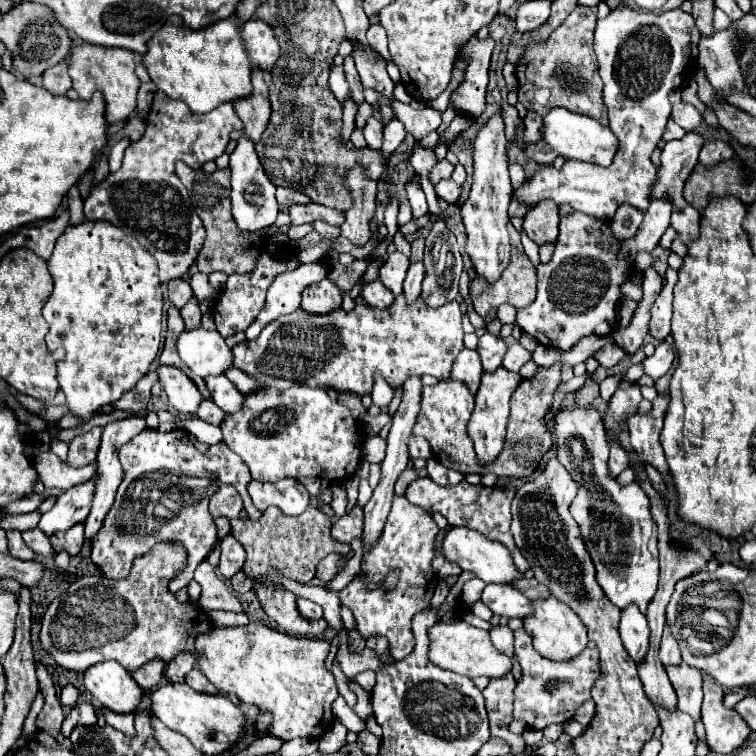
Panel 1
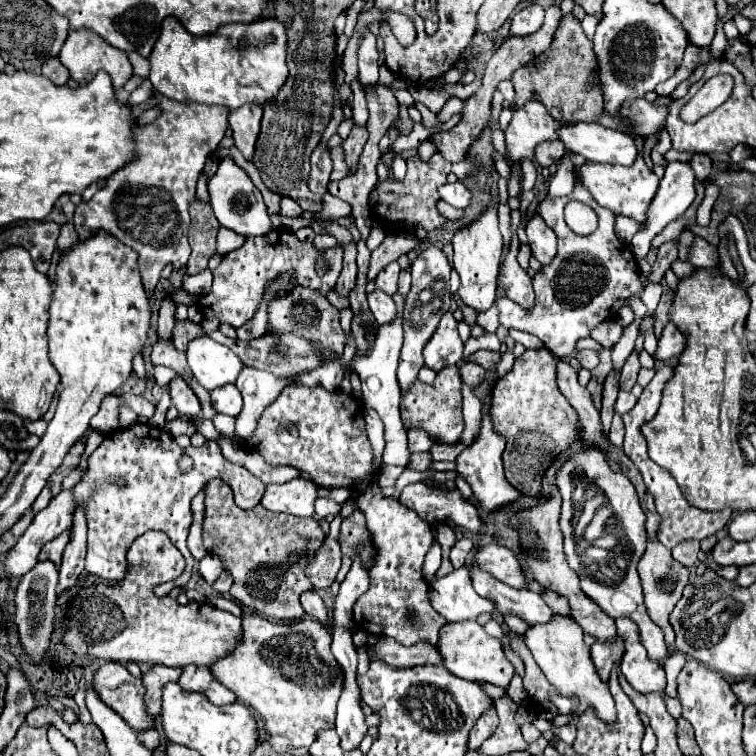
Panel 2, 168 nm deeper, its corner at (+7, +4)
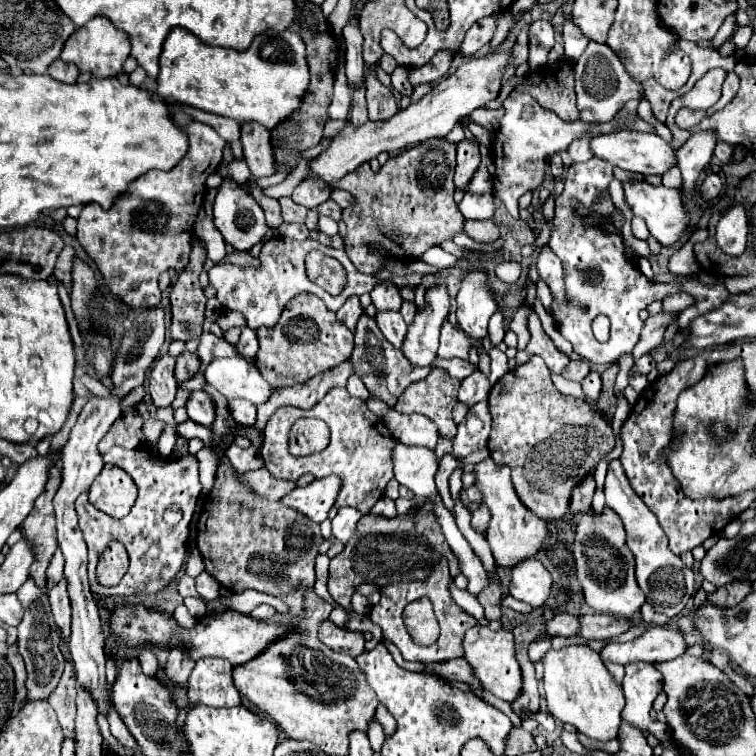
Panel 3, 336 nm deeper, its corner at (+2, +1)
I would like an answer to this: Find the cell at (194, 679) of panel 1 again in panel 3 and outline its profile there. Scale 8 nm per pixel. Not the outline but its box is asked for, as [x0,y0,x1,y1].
[188,659,240,707]

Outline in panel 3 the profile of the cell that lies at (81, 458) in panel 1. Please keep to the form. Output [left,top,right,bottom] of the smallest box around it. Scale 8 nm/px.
[20,465,62,587]

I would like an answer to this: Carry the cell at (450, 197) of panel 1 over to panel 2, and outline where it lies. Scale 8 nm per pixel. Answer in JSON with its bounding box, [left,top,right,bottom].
[439,182,471,208]

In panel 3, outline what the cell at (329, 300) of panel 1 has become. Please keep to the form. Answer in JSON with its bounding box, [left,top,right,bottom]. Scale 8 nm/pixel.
[256,295,354,389]

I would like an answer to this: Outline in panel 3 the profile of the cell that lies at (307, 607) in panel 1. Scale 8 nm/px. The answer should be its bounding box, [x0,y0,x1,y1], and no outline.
[318,619,364,657]

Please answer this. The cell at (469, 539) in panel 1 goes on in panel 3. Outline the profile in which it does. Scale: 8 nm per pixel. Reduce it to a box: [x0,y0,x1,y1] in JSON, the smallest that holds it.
[510,559,550,607]

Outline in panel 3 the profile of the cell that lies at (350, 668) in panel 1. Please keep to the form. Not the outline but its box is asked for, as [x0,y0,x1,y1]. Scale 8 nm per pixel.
[424,659,482,697]

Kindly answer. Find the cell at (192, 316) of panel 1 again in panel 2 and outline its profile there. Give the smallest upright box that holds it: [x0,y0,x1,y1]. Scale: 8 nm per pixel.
[173,320,203,350]

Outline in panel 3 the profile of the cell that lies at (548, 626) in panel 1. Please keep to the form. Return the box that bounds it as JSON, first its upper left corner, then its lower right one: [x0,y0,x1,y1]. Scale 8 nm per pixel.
[542,645,626,741]

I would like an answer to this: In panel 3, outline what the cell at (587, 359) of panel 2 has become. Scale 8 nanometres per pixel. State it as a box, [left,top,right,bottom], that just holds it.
[562,359,590,381]

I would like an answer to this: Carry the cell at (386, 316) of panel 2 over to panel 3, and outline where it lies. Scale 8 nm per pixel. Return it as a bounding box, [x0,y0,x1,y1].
[376,311,406,347]

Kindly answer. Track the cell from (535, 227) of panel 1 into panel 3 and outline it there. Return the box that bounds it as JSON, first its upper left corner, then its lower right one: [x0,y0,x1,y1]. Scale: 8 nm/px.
[536,245,566,303]

